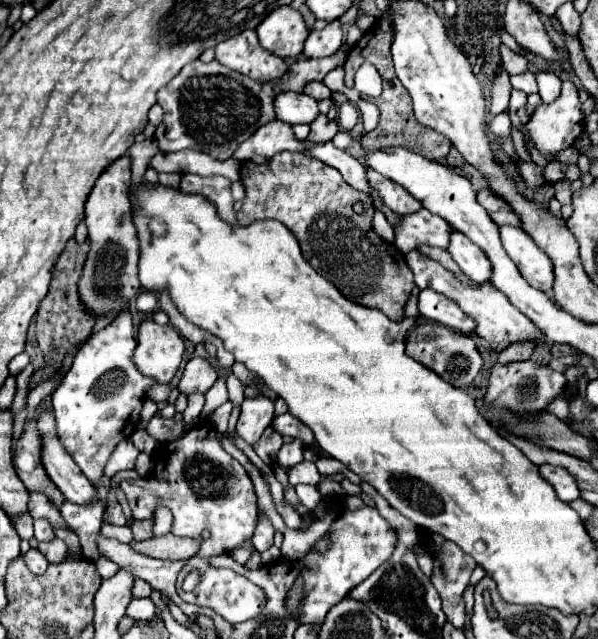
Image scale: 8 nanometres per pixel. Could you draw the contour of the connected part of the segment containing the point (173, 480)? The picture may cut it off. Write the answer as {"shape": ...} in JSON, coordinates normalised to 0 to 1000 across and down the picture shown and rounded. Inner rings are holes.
{"shape":[[[336,664],[309,676],[299,689],[269,695],[256,710],[256,726],[256,745],[201,761],[212,773],[212,786],[226,814],[253,814],[259,795],[276,792],[289,801],[293,811],[286,836],[313,839],[333,848],[333,864],[309,876],[306,892],[296,901],[296,914],[306,911],[319,889],[346,889],[356,870],[386,864],[390,858],[420,845],[433,814],[423,757],[410,732],[373,704],[366,676],[356,667]],[[343,826],[353,833],[346,845],[336,842],[336,829]]]}

